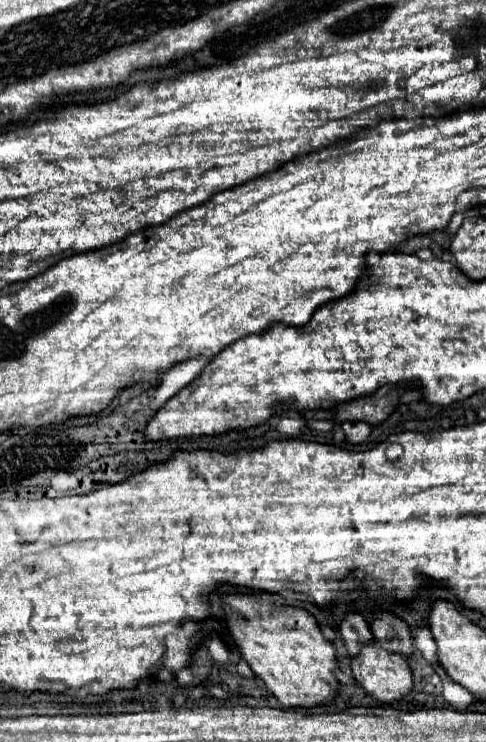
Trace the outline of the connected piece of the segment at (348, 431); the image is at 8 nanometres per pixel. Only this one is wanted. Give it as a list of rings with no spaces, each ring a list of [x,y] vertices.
[[[342,422],[342,430],[346,436],[346,442],[360,444],[370,436],[372,426],[368,422]]]

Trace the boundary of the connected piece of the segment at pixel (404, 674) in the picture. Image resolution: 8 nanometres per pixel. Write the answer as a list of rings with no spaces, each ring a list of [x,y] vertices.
[[[380,642],[364,644],[352,658],[354,678],[380,702],[400,700],[412,690],[412,674],[404,656],[388,652]]]

